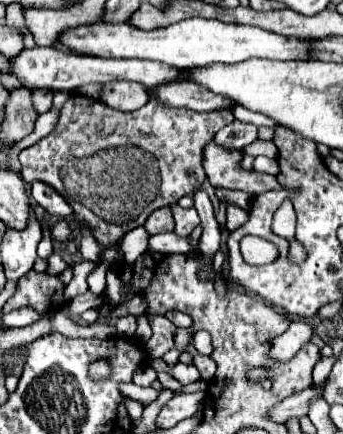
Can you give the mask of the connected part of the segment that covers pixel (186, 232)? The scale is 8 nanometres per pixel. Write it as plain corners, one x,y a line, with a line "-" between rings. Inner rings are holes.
177,203
175,205
169,205
171,213
173,213
173,219
175,219
175,229
173,233
179,235
179,237
189,237
191,231
199,225
199,219
197,219
197,211
191,207
191,209
183,209
179,207

